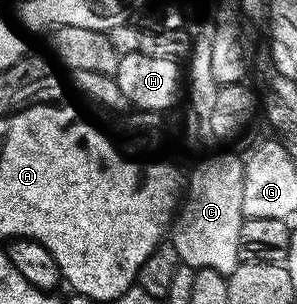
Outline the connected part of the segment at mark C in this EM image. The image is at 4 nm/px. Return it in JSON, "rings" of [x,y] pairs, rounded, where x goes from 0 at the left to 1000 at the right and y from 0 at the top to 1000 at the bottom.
{"rings":[[[710,503],[643,569],[623,645],[569,757],[569,799],[596,826],[606,862],[636,882],[714,885],[744,901],[785,895],[808,865],[805,776],[825,724],[822,533],[778,503]]]}

